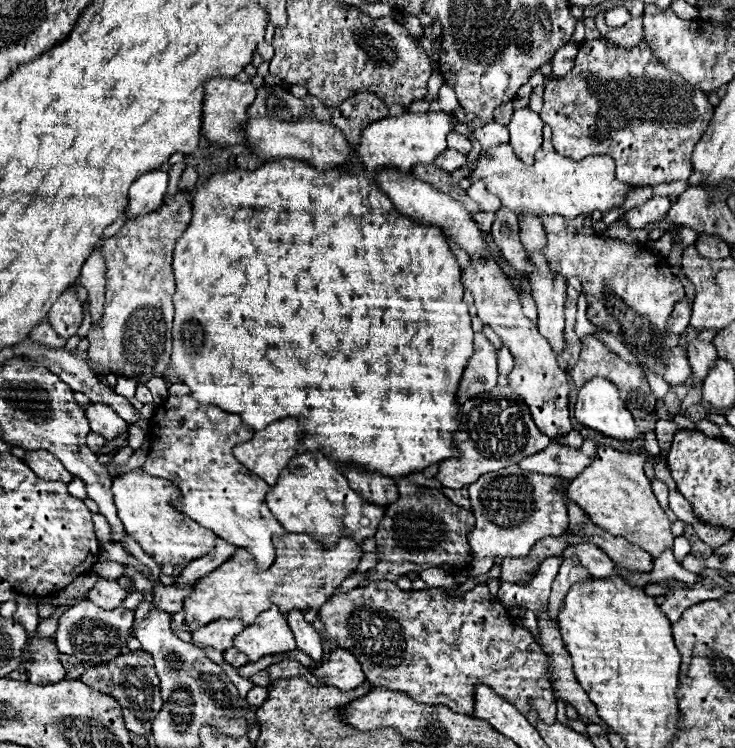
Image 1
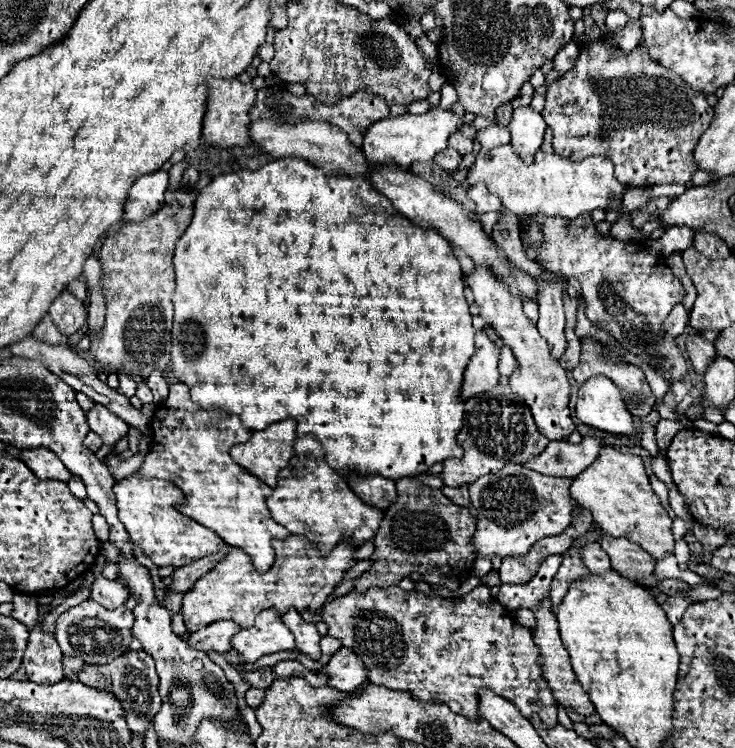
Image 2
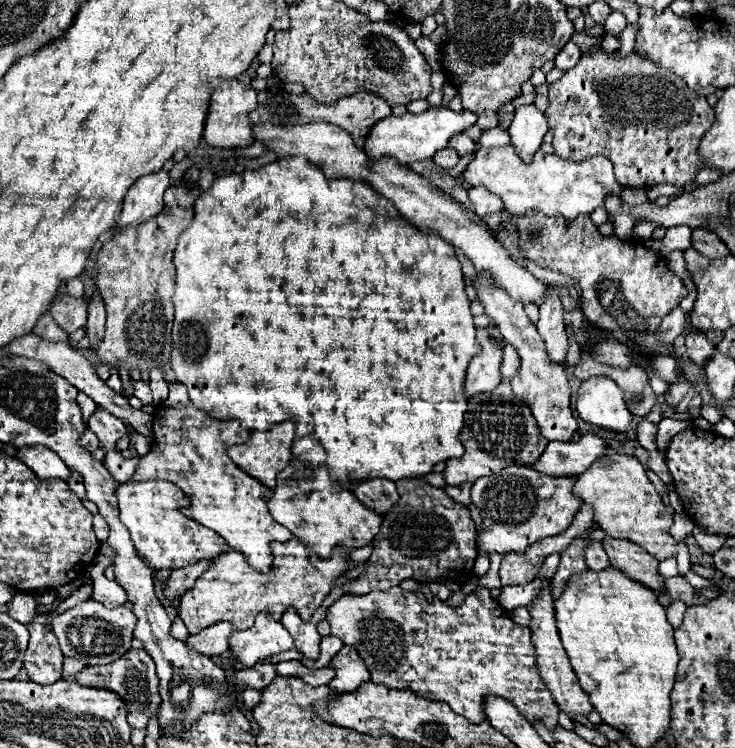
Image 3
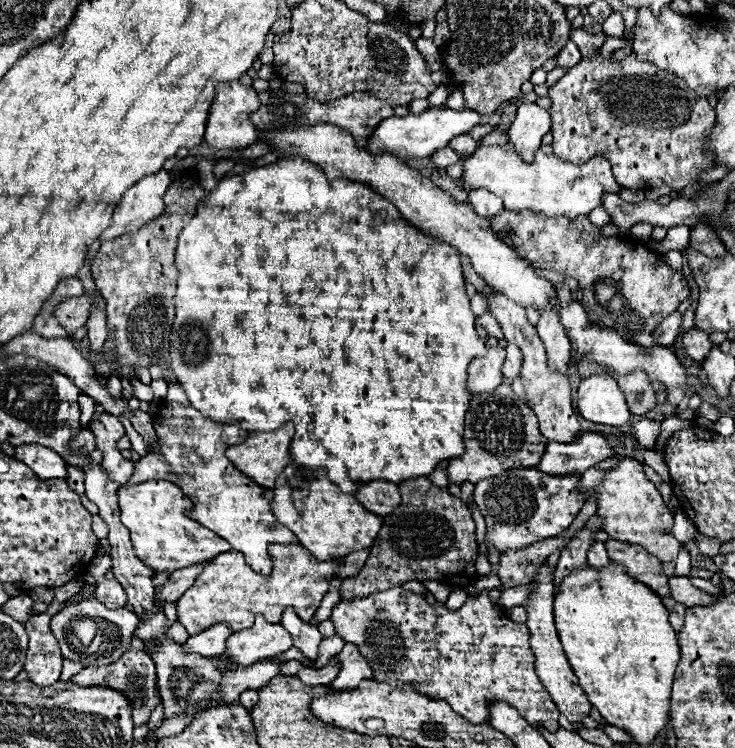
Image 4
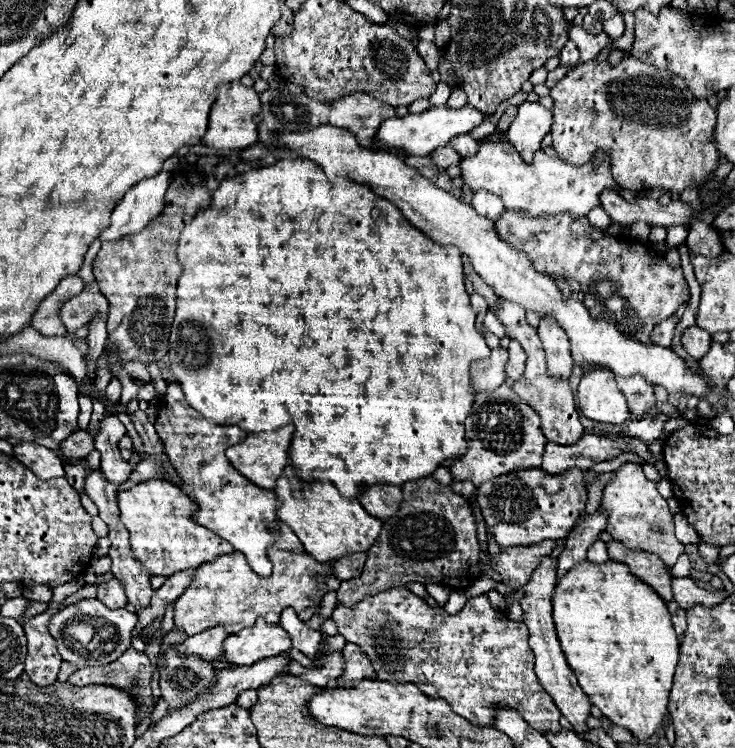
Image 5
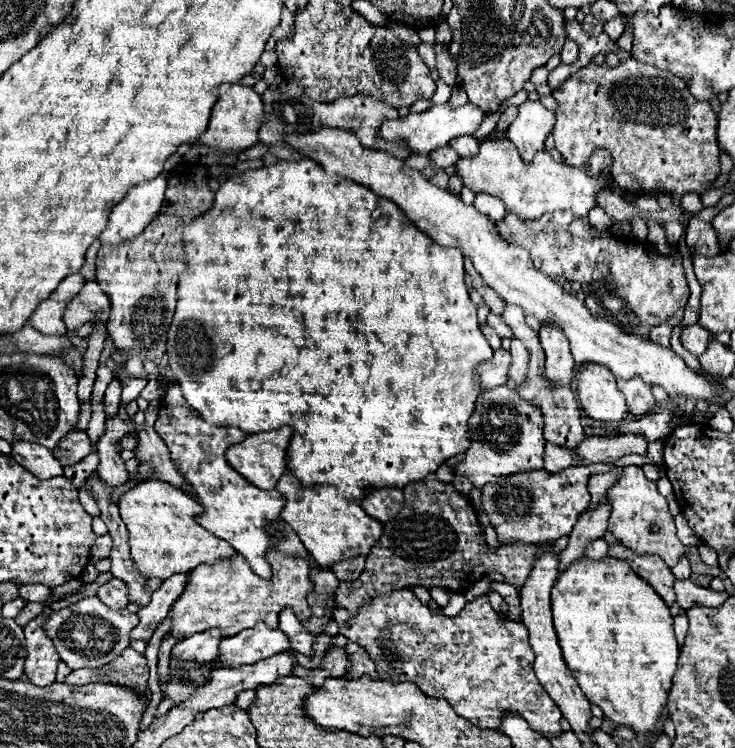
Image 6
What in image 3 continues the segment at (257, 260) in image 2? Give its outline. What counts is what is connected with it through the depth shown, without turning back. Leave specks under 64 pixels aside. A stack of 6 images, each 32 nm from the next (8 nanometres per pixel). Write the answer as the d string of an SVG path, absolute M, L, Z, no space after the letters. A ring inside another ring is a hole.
M282 158L276 162L266 164L260 170L244 170L242 174L230 174L230 176L220 176L214 180L214 184L204 190L196 204L194 204L194 218L190 222L190 226L182 232L182 236L178 238L176 250L174 250L174 266L176 266L176 292L174 292L174 306L176 306L176 314L174 314L174 328L172 328L172 356L170 356L170 364L172 370L178 378L178 382L182 382L188 388L190 400L194 402L196 408L204 410L204 412L212 412L212 416L216 418L238 418L240 424L246 430L258 432L258 430L268 430L272 424L280 424L288 418L296 418L294 422L298 424L300 432L310 432L310 450L294 450L294 458L302 460L302 462L310 462L310 464L326 464L330 468L330 474L340 480L340 484L348 490L352 490L352 480L364 480L364 478L388 478L388 480L402 480L408 476L424 476L432 470L434 464L448 460L448 458L456 458L464 454L464 448L458 440L462 426L464 426L464 412L466 412L466 396L464 396L464 372L468 368L468 362L472 360L472 356L476 356L480 352L480 348L476 346L476 336L474 336L474 324L472 324L472 312L470 312L470 302L464 294L464 278L462 278L462 270L460 270L460 262L454 254L454 248L444 242L440 236L430 234L430 232L422 232L420 228L416 228L414 224L410 224L406 218L398 218L398 210L392 206L392 202L384 196L380 196L376 190L372 190L372 186L368 186L362 180L348 180L348 178L326 178L324 172L320 168L316 168L314 164L310 164L304 158Z

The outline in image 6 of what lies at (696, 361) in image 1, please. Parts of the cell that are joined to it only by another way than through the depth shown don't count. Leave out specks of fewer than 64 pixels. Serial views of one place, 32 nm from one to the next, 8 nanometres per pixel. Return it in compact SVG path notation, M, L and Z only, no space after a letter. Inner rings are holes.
M694 324L694 326L688 326L688 328L684 328L684 330L682 330L680 340L682 340L682 346L684 346L690 354L694 354L694 356L698 358L698 356L700 356L700 354L704 354L704 352L706 352L706 348L708 348L710 332L708 332L708 330L704 330L702 326Z

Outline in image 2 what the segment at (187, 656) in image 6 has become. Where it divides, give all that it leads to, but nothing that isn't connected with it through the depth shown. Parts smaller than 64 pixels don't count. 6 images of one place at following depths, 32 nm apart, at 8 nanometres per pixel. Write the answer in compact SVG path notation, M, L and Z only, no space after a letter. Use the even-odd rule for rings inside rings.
M218 620L214 624L208 624L206 628L200 628L198 632L190 634L188 644L192 648L200 648L202 652L228 652L232 648L230 636L240 632L240 626L232 620Z

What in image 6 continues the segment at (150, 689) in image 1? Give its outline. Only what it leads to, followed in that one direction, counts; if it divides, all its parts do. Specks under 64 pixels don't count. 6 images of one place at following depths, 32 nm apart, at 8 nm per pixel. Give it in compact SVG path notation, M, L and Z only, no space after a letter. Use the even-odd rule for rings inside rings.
M126 648L116 660L100 668L80 668L66 676L66 684L84 686L90 682L100 684L118 684L132 688L140 696L148 696L148 678L150 668L144 654L138 654L132 648Z

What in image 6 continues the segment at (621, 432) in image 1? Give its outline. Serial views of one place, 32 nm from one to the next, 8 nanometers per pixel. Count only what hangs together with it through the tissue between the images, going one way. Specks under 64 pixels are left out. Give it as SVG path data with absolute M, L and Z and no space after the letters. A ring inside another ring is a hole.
M584 364L578 372L578 400L586 416L602 422L628 418L624 396L618 392L614 374L600 364Z

